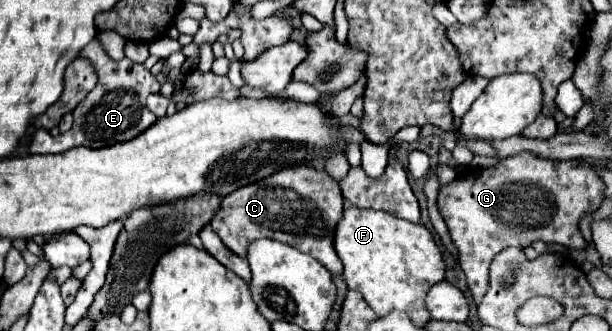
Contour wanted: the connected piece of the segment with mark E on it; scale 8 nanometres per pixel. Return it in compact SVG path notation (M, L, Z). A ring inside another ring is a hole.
M97 40L87 44L87 48L81 50L81 56L93 62L99 74L99 82L93 88L93 92L89 92L87 98L73 110L75 122L69 132L51 136L47 130L39 128L33 134L33 142L29 146L33 154L59 154L73 146L91 146L91 148L111 146L115 142L125 142L125 140L135 138L137 134L147 130L157 120L145 106L145 98L151 92L159 92L161 84L155 80L155 76L149 70L145 70L143 64L135 64L129 58L123 58L119 62L111 60L103 52Z

